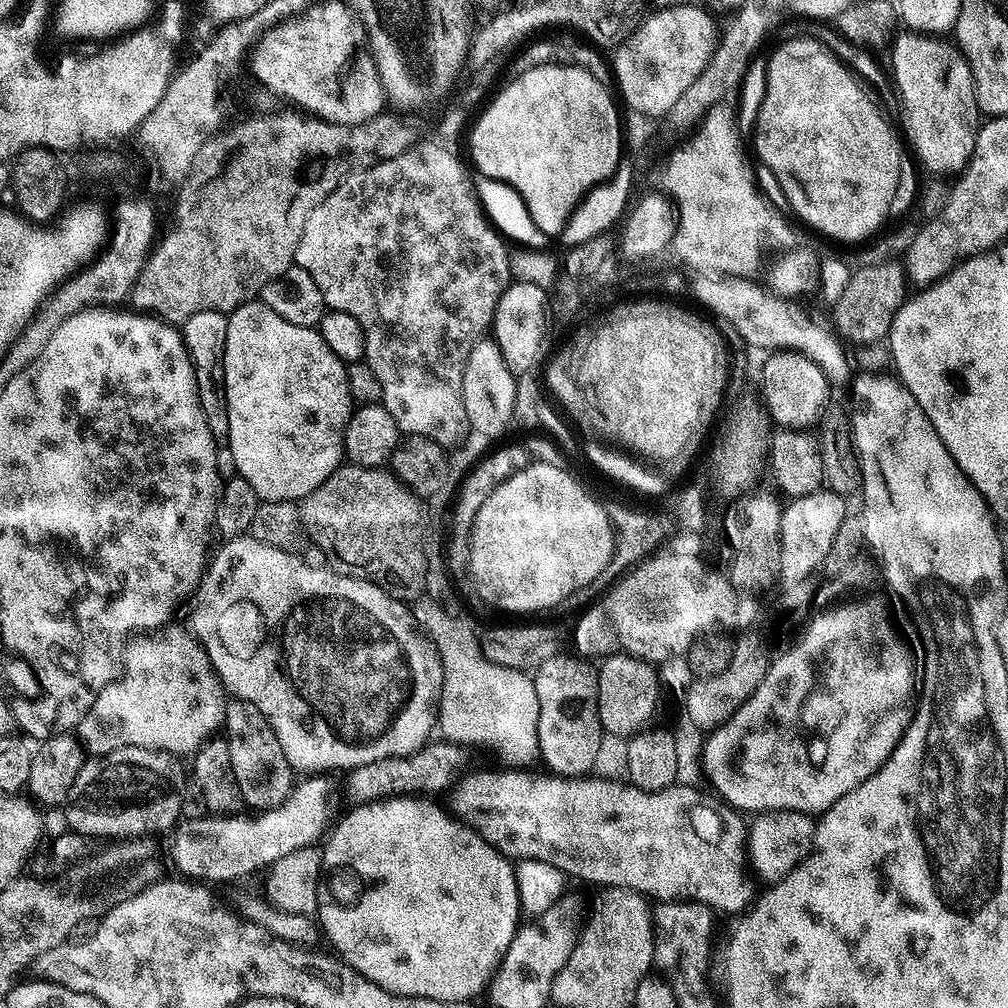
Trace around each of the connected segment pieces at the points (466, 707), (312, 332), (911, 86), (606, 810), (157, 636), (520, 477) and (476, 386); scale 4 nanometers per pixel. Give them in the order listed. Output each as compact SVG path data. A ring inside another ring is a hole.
M425 594L415 601L411 605L410 611L412 617L416 619L417 625L422 629L425 636L432 641L432 645L436 647L436 653L440 656L442 662L442 670L444 671L444 681L442 682L442 690L440 691L440 698L438 701L438 732L441 732L445 741L459 744L461 746L467 746L467 744L486 744L490 748L501 748L504 752L509 752L512 755L513 765L516 766L528 766L537 759L532 753L532 736L538 736L538 698L536 697L536 685L523 671L516 669L506 668L502 665L496 665L488 661L480 650L480 639L477 633L472 633L472 628L468 624L463 624L460 620L455 620L442 605L436 600L431 600L431 595Z
M259 299L248 301L248 303L238 306L233 312L227 313L228 325L226 326L226 346L222 357L222 391L224 401L228 407L228 439L226 446L234 453L234 466L237 473L260 495L261 501L266 500L290 500L299 502L305 496L309 496L314 489L322 486L330 474L334 474L337 468L341 467L344 455L344 431L348 425L348 419L352 417L354 411L354 401L350 394L348 385L348 370L343 360L326 346L326 342L320 336L316 328L303 328L293 326L286 322L286 318L278 318L270 306L266 306Z
M904 30L892 44L890 76L894 81L895 91L900 91L900 100L904 103L904 128L908 131L909 142L916 147L915 159L923 167L925 164L932 174L963 172L972 160L982 123L982 113L976 105L976 83L972 77L972 67L959 47L951 39L946 39L948 38L922 31Z
M512 770L516 772L498 772L496 774L478 774L470 780L465 779L460 785L455 787L451 793L451 811L456 819L464 821L482 837L490 846L494 846L503 856L507 856L513 862L521 860L537 860L546 862L554 866L565 877L576 880L585 880L588 884L595 886L607 886L610 888L629 888L635 892L641 892L656 902L671 902L673 900L693 900L695 904L707 904L713 912L723 914L723 912L736 912L740 914L753 903L754 891L752 892L752 880L749 869L746 867L748 857L748 829L745 817L737 812L735 808L728 807L723 800L707 791L699 792L696 788L691 788L688 784L677 782L671 784L669 788L663 788L657 792L643 792L641 788L636 788L633 784L620 780L599 780L596 774L587 778L577 778L575 776L558 776L555 774L545 774L540 772L528 772L532 770Z
M165 626L147 634L136 634L124 650L124 674L98 694L94 706L76 725L74 732L89 757L105 756L119 748L156 748L181 758L194 754L201 744L217 735L224 722L226 689L200 641L187 627Z
M532 462L527 468L513 474L508 480L501 482L493 493L486 498L486 502L478 510L476 521L472 530L472 562L471 573L482 589L483 595L488 596L500 608L505 608L508 612L540 612L543 608L560 606L568 596L579 593L587 589L587 584L592 584L608 568L608 563L612 560L612 555L618 552L618 532L613 527L612 520L608 516L608 508L600 505L570 473L568 468L558 464L543 464Z
M481 338L470 350L462 378L462 398L466 402L469 429L480 436L500 436L513 423L516 376L506 366L495 340Z

